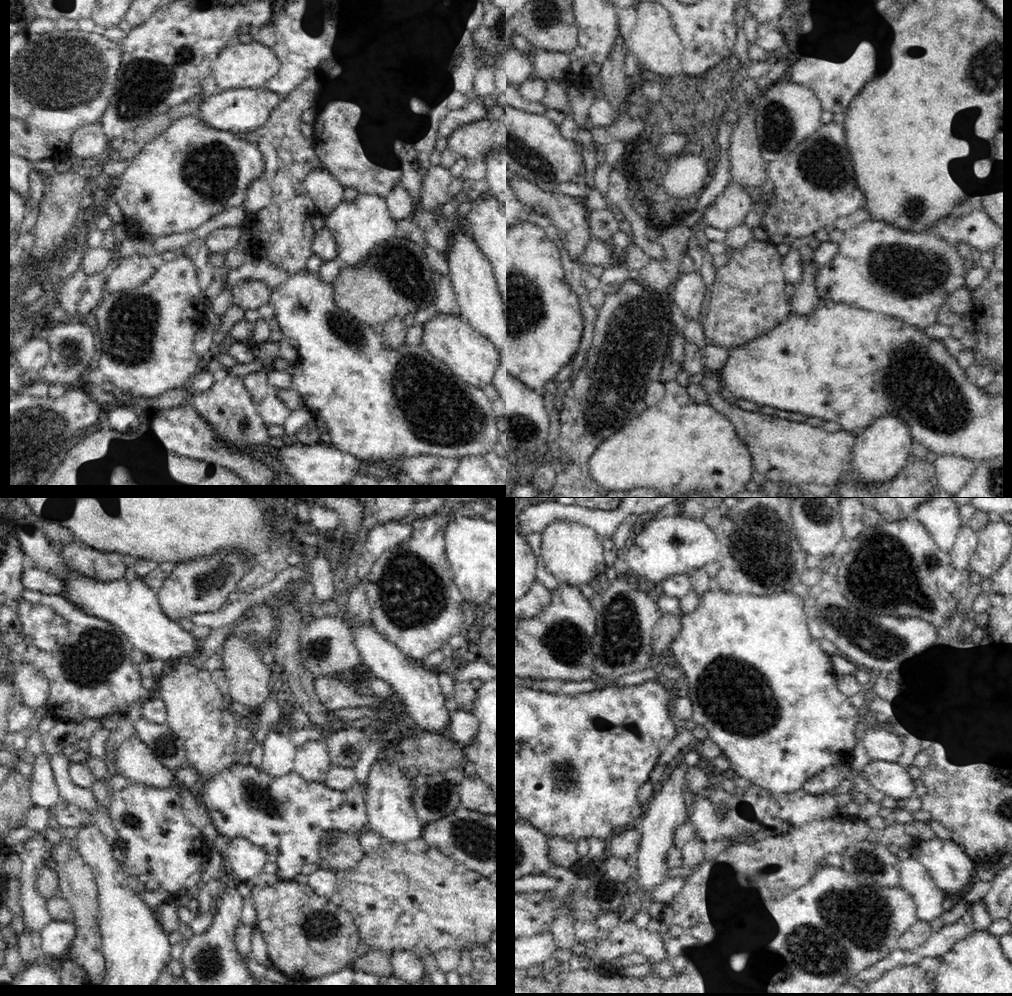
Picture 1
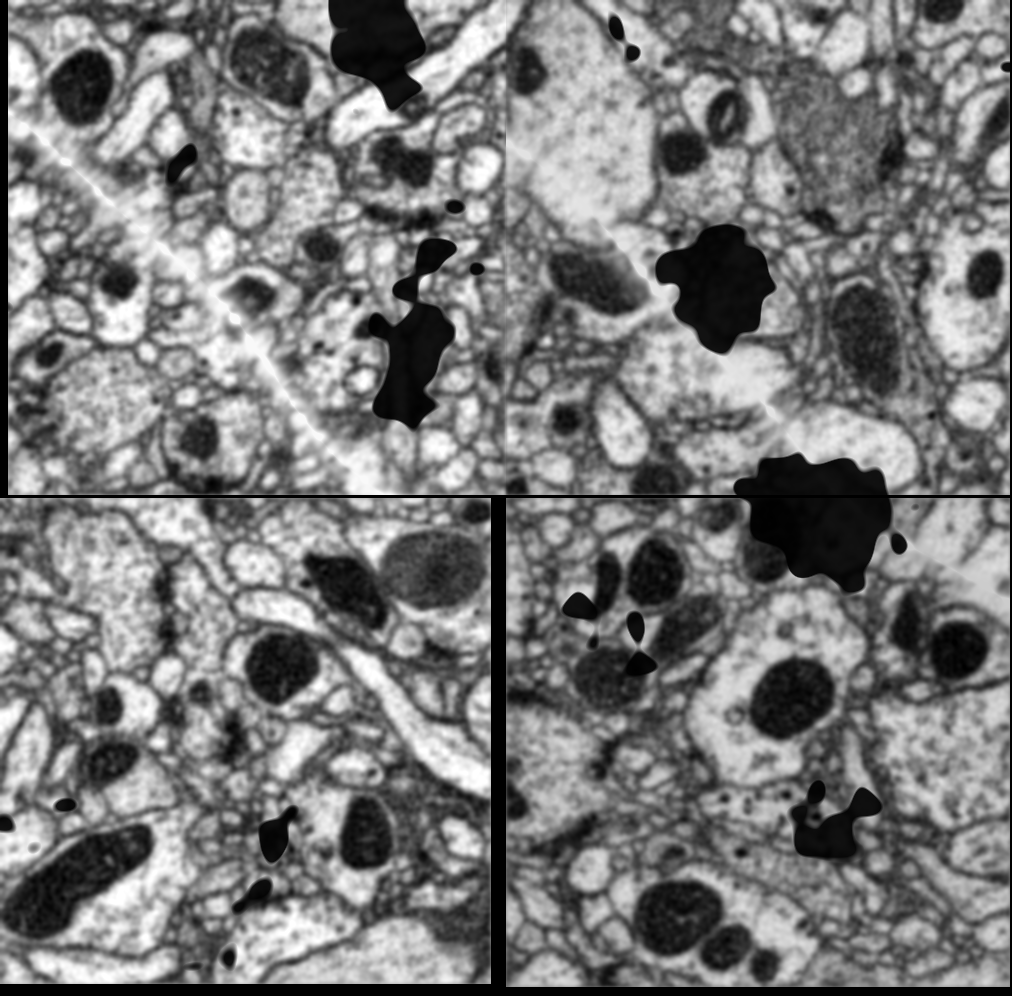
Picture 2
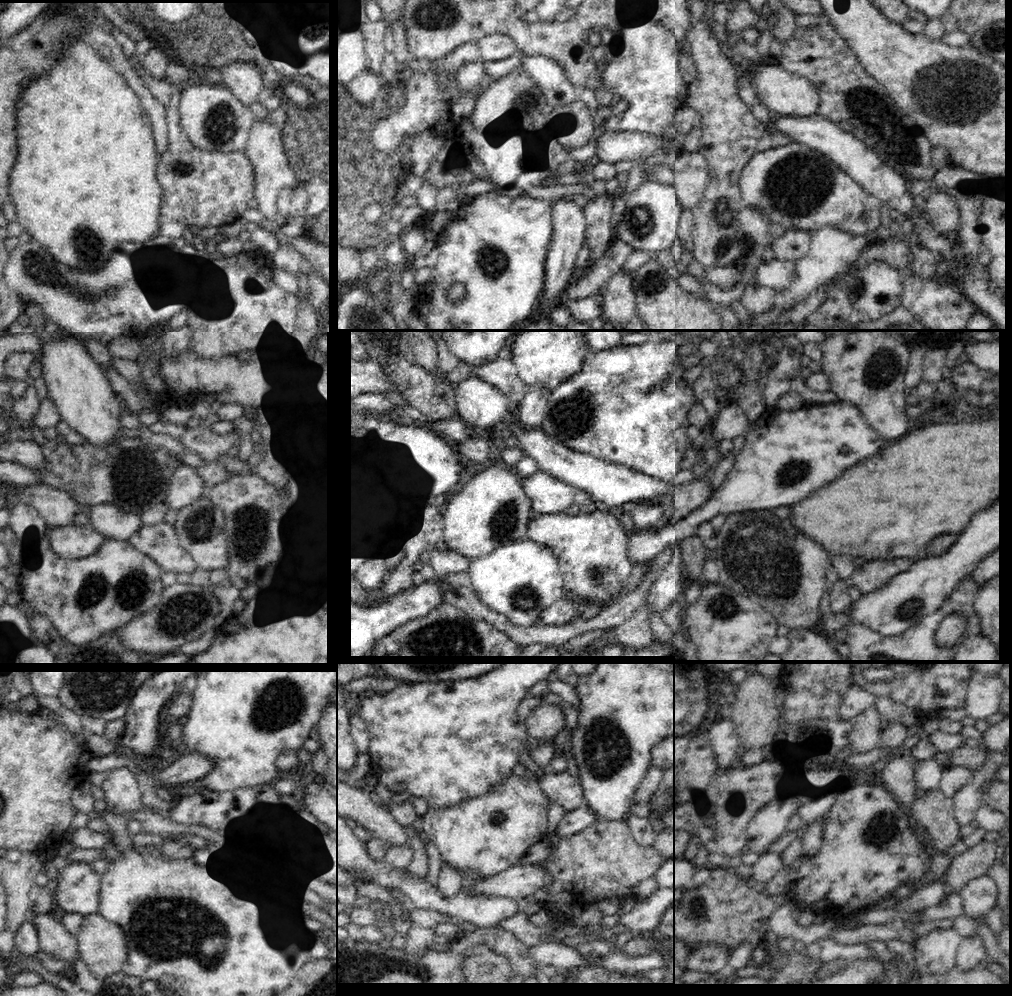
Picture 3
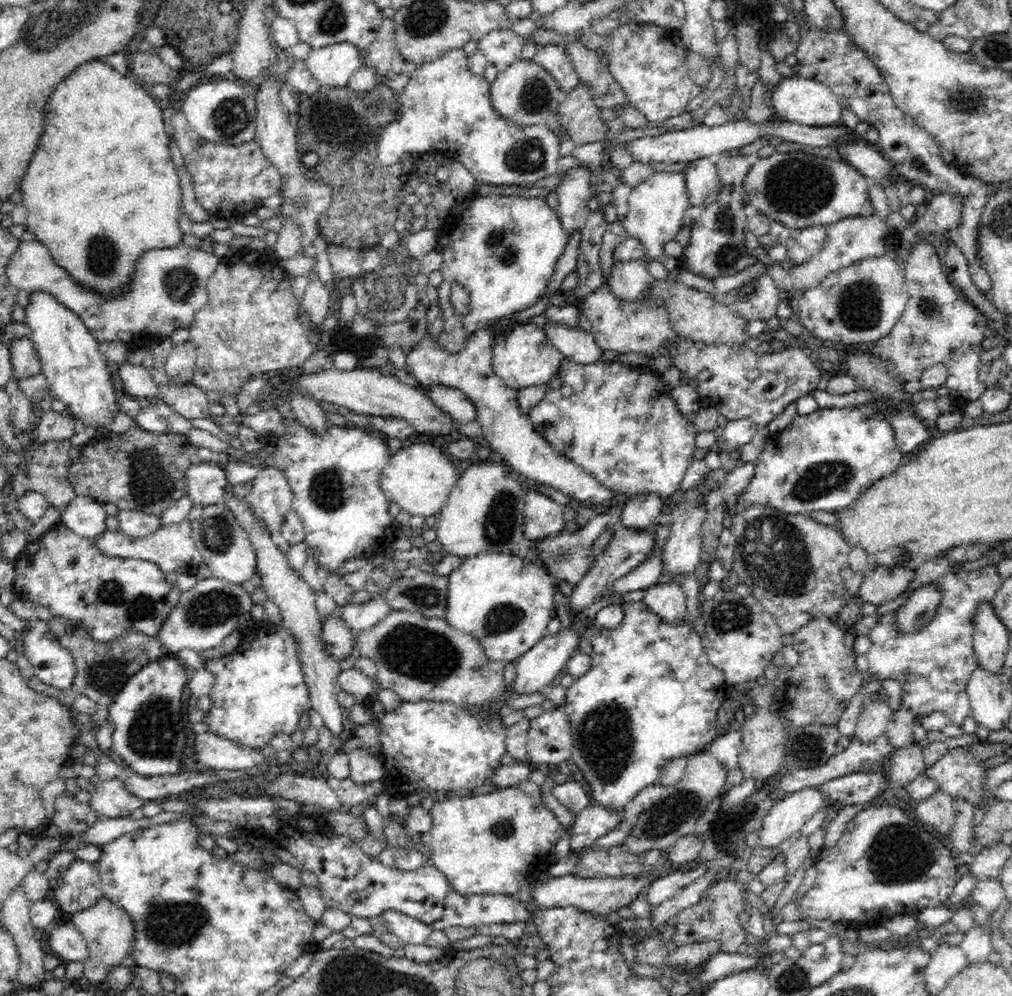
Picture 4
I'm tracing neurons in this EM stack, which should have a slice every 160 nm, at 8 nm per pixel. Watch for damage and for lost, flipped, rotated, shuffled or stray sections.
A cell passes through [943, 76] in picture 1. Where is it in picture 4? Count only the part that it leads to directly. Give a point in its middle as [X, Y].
[103, 189]

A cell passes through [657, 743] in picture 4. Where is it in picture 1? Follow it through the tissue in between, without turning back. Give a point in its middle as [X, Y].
[389, 809]

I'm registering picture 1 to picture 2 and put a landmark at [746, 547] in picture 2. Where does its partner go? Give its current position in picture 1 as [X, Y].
[785, 547]

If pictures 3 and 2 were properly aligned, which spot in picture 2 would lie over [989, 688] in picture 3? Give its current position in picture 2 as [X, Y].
[486, 191]

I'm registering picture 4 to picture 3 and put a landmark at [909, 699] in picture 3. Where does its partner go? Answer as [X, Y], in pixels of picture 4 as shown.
[912, 711]

